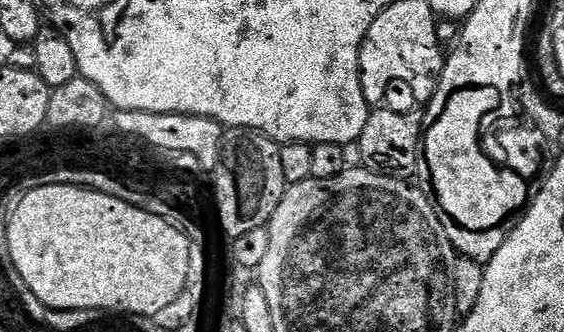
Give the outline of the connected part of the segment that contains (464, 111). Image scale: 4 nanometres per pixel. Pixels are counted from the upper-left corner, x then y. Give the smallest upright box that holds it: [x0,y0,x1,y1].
[423,91,542,265]

